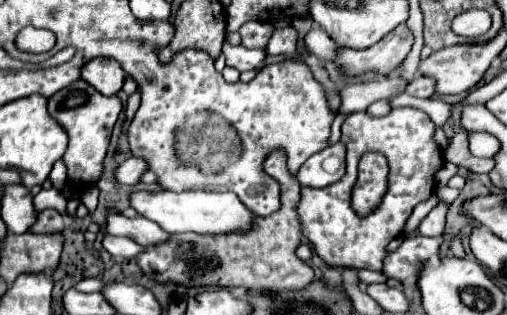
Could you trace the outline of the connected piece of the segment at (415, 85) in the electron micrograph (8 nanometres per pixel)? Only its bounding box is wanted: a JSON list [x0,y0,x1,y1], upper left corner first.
[407,75,435,97]

